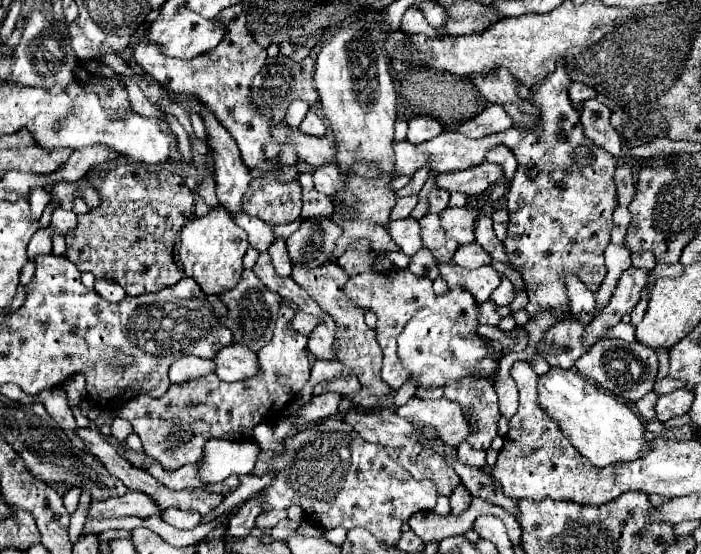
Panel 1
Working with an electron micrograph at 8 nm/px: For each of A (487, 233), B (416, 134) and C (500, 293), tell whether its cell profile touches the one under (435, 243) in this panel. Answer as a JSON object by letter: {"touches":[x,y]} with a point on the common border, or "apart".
{"A":"apart","B":"apart","C":"apart"}

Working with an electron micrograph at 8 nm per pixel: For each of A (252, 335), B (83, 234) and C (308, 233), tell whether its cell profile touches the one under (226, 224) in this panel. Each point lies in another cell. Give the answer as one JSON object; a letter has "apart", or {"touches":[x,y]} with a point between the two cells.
{"A":{"touches":[235,285]},"B":{"touches":[176,245]},"C":"apart"}

